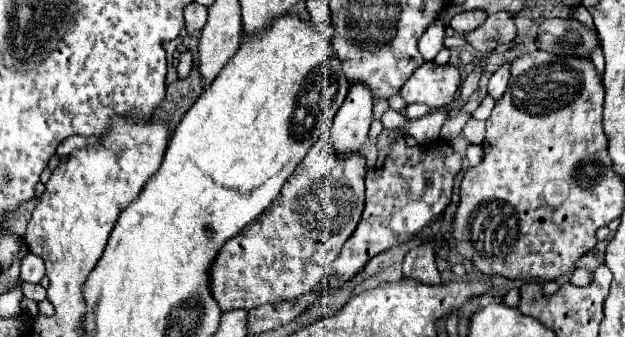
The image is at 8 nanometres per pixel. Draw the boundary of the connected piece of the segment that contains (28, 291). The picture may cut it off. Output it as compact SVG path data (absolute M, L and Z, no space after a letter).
M24 283L22 286L23 294L26 298L31 299L35 302L40 302L46 299L46 289L40 284Z

